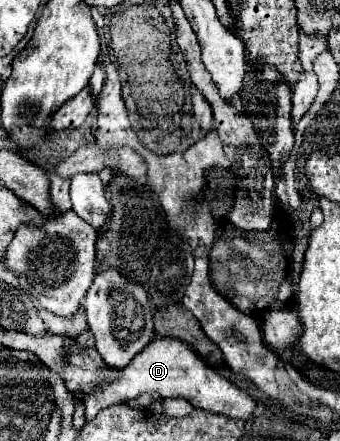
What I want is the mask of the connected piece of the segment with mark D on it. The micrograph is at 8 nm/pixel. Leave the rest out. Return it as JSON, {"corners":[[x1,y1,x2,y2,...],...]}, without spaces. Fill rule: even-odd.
{"corners":[[155,338,125,366,125,370,115,370,119,376,111,382,103,382,93,394,83,394,79,404,85,408,85,420,93,420,99,410,105,410,113,404,127,404,145,392,157,392,161,398,185,398,193,404,193,408,201,408,215,414,225,414,229,418,247,420,255,408,255,400,233,386,225,376,209,368,185,342,177,338]]}

